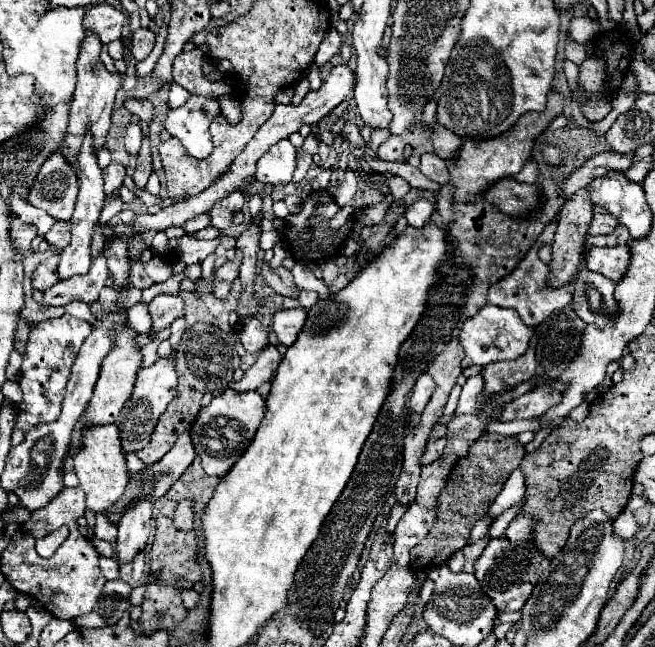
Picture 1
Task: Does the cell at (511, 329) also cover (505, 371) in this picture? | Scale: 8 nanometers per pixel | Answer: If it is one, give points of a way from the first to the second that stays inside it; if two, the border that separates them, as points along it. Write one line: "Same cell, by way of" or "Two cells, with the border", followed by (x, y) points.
Two cells, with the border (485, 366), (496, 362), (512, 361), (521, 358), (528, 351), (532, 338), (536, 337)

